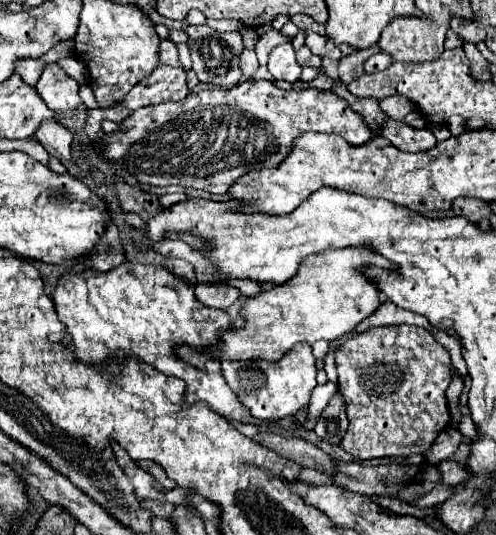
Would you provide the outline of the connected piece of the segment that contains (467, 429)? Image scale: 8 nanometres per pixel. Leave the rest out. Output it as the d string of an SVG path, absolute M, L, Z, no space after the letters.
M468 415L462 417L462 421L458 423L458 429L460 429L460 433L464 437L470 437L470 439L476 439L478 437L478 429L476 429L476 425L472 423L472 419Z

